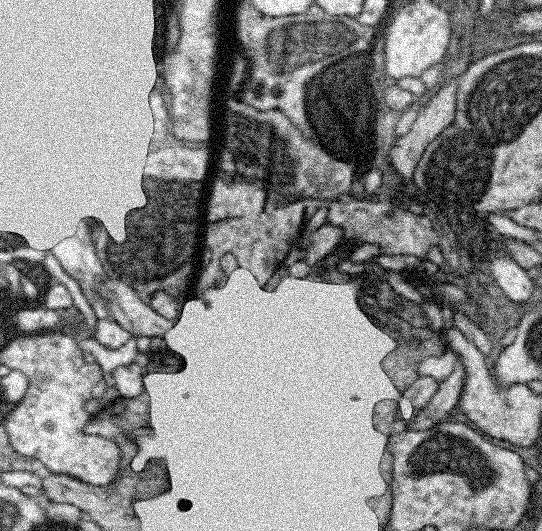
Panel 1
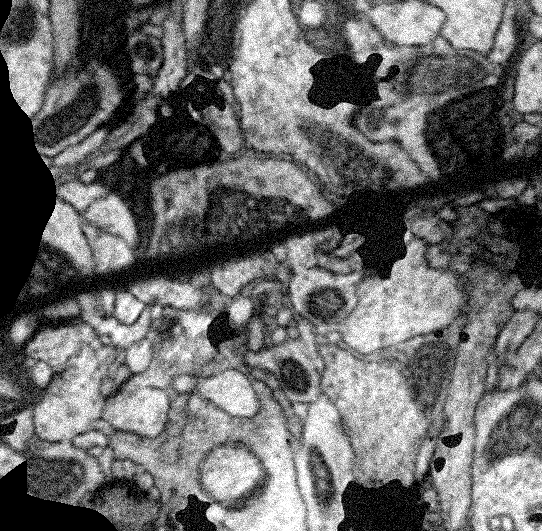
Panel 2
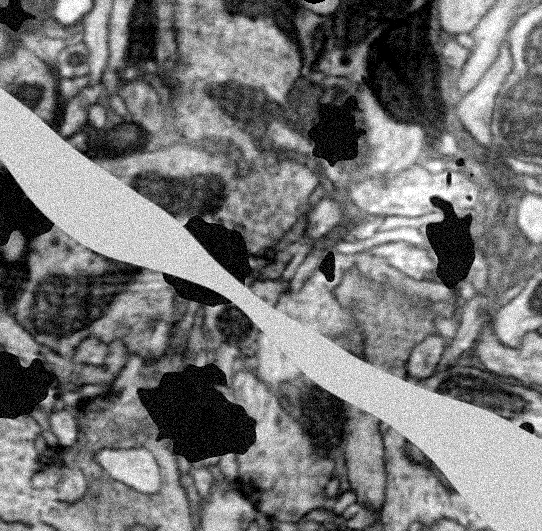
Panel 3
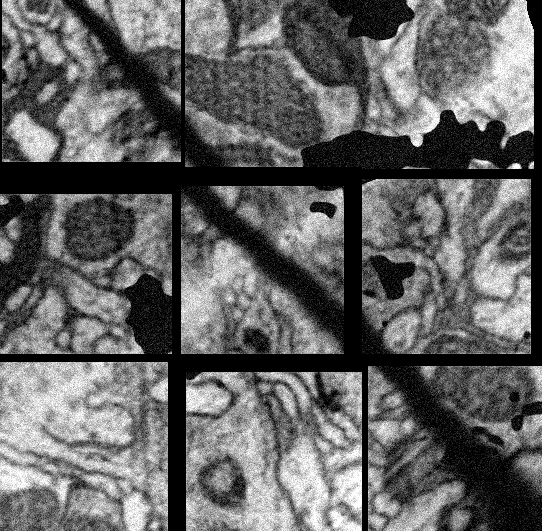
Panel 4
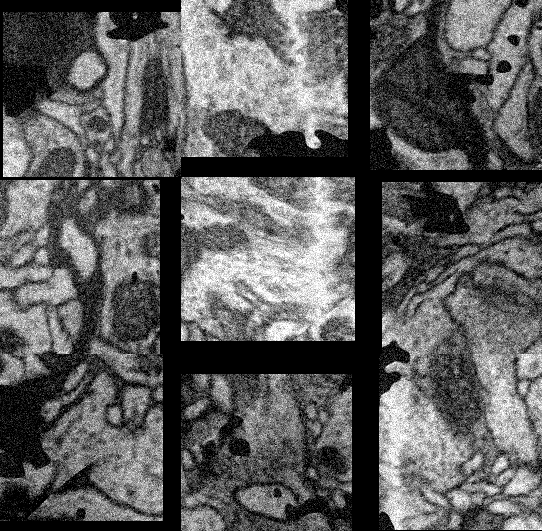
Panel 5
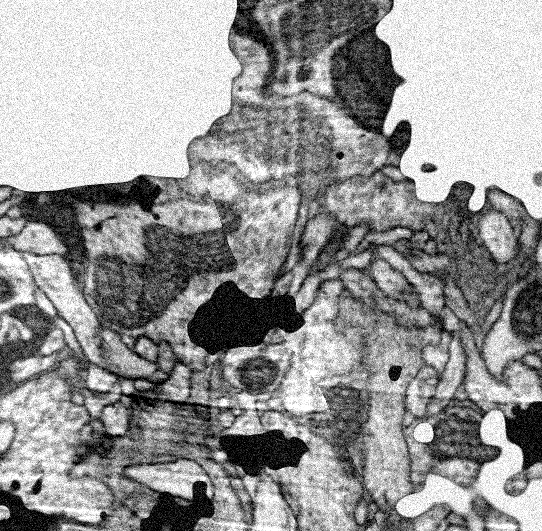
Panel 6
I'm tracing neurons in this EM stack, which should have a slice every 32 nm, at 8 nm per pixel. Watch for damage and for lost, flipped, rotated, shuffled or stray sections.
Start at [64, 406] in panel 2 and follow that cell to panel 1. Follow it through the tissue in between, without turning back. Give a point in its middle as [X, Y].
[45, 425]

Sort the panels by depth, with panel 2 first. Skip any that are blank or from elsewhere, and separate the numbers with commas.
2, 1, 6, 3, 5, 4

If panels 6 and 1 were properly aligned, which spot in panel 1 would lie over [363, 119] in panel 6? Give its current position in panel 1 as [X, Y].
[329, 146]

